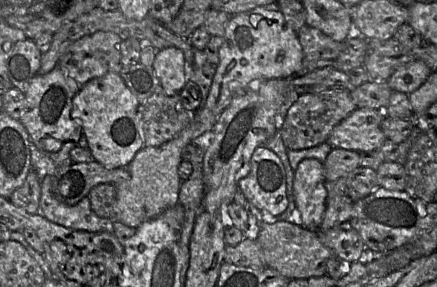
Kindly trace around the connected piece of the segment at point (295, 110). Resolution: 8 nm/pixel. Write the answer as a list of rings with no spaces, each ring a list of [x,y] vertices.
[[[349,89],[300,93],[283,118],[280,132],[284,145],[287,149],[301,150],[326,142],[333,128],[355,109]]]

